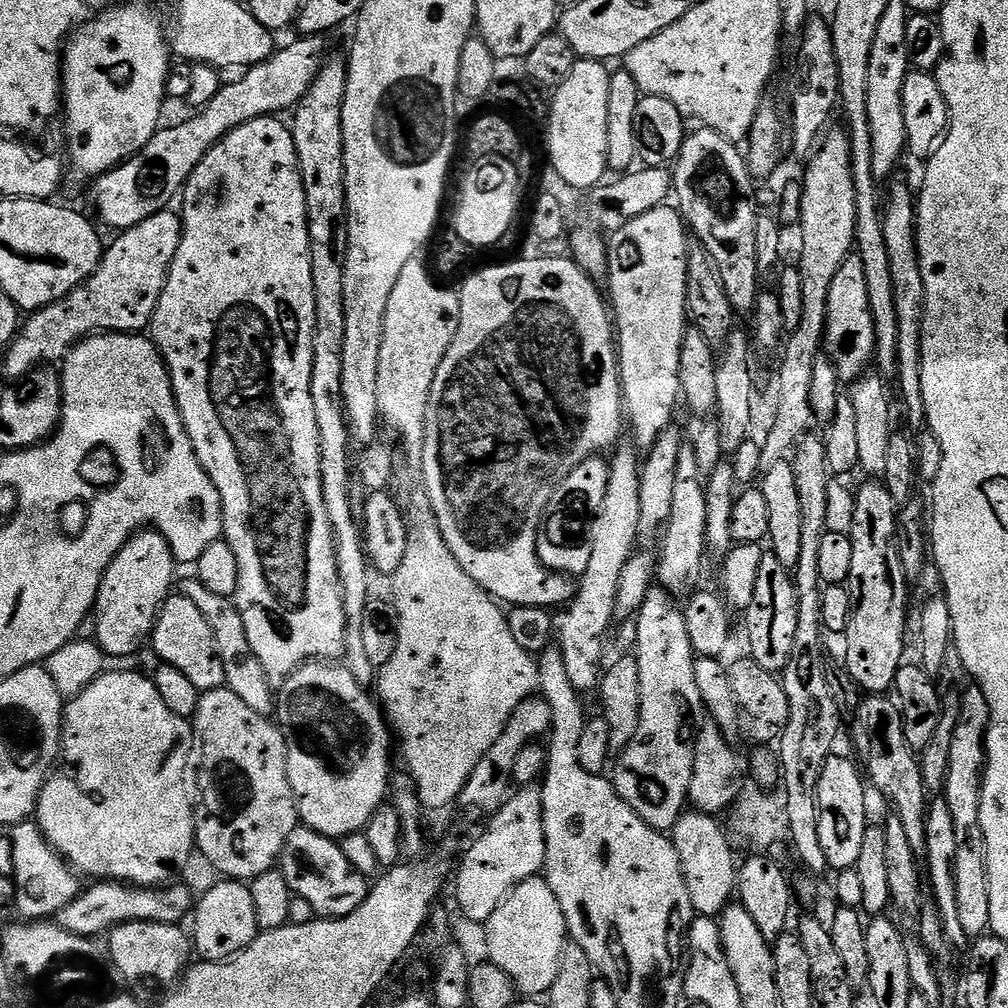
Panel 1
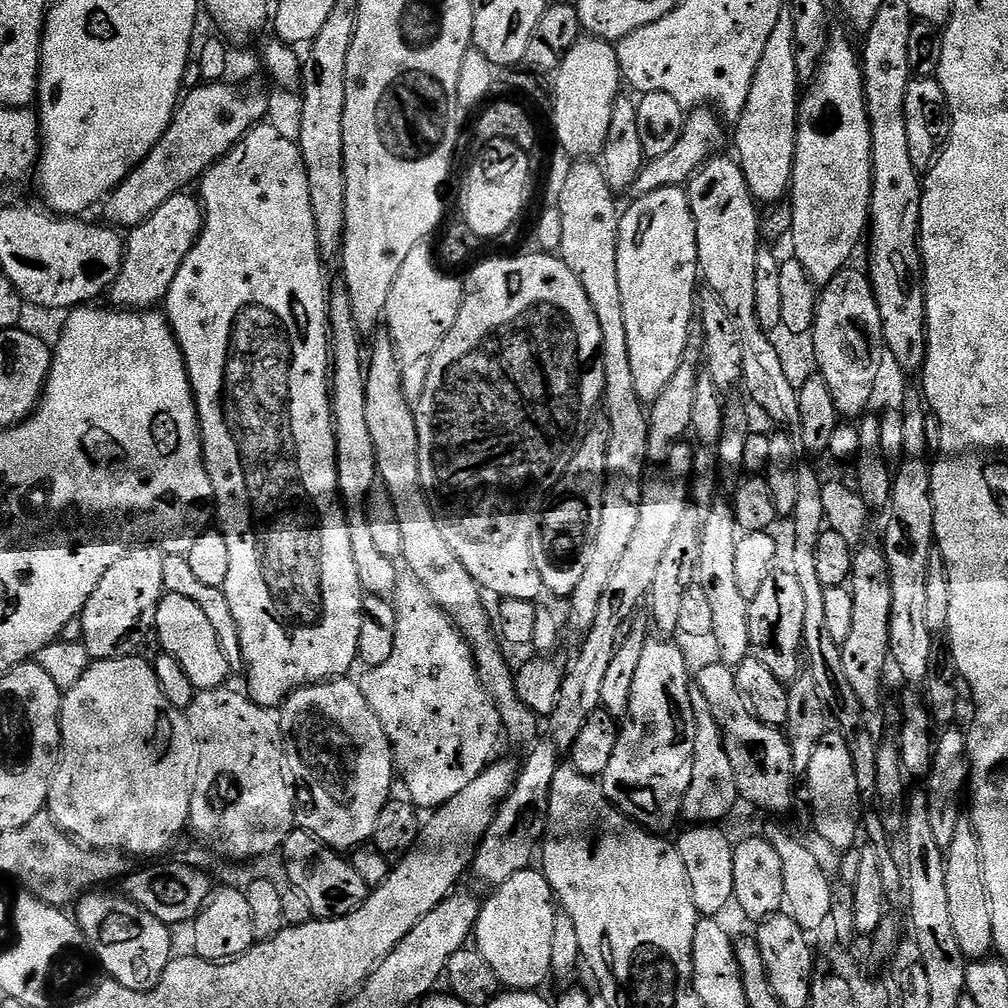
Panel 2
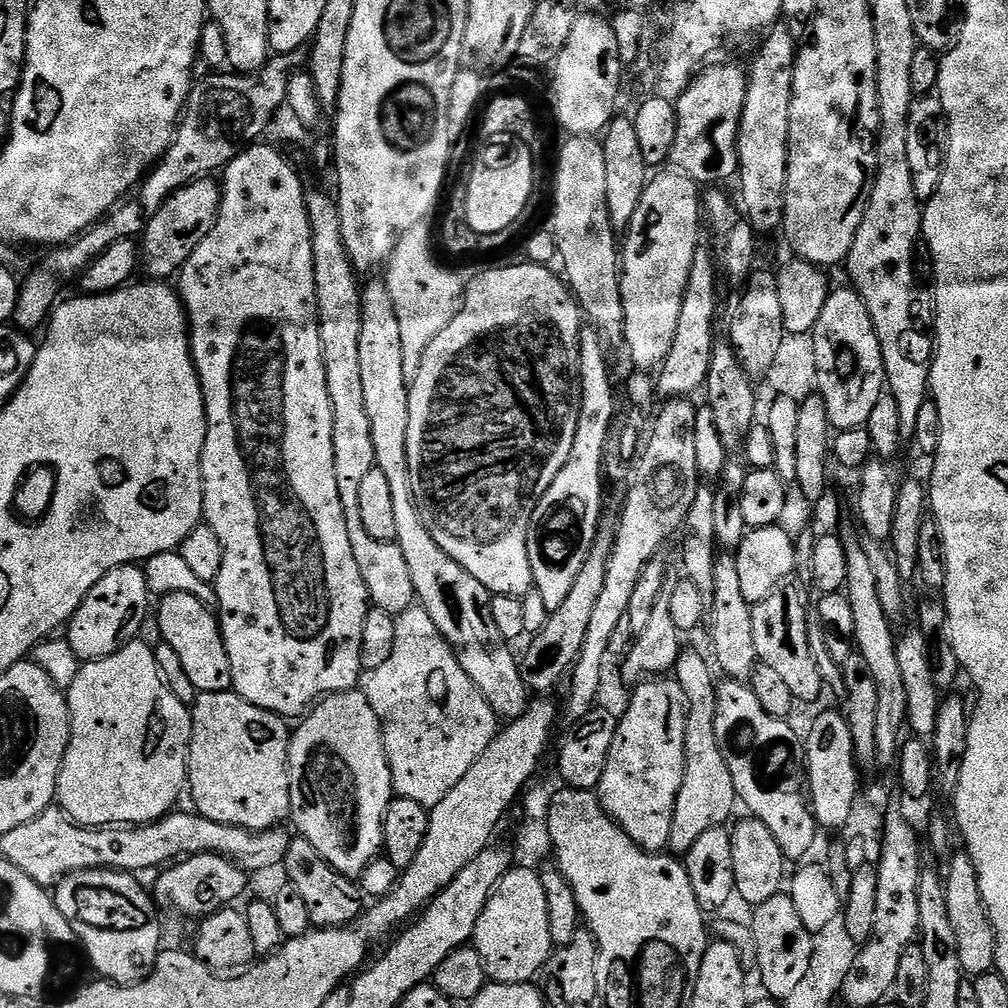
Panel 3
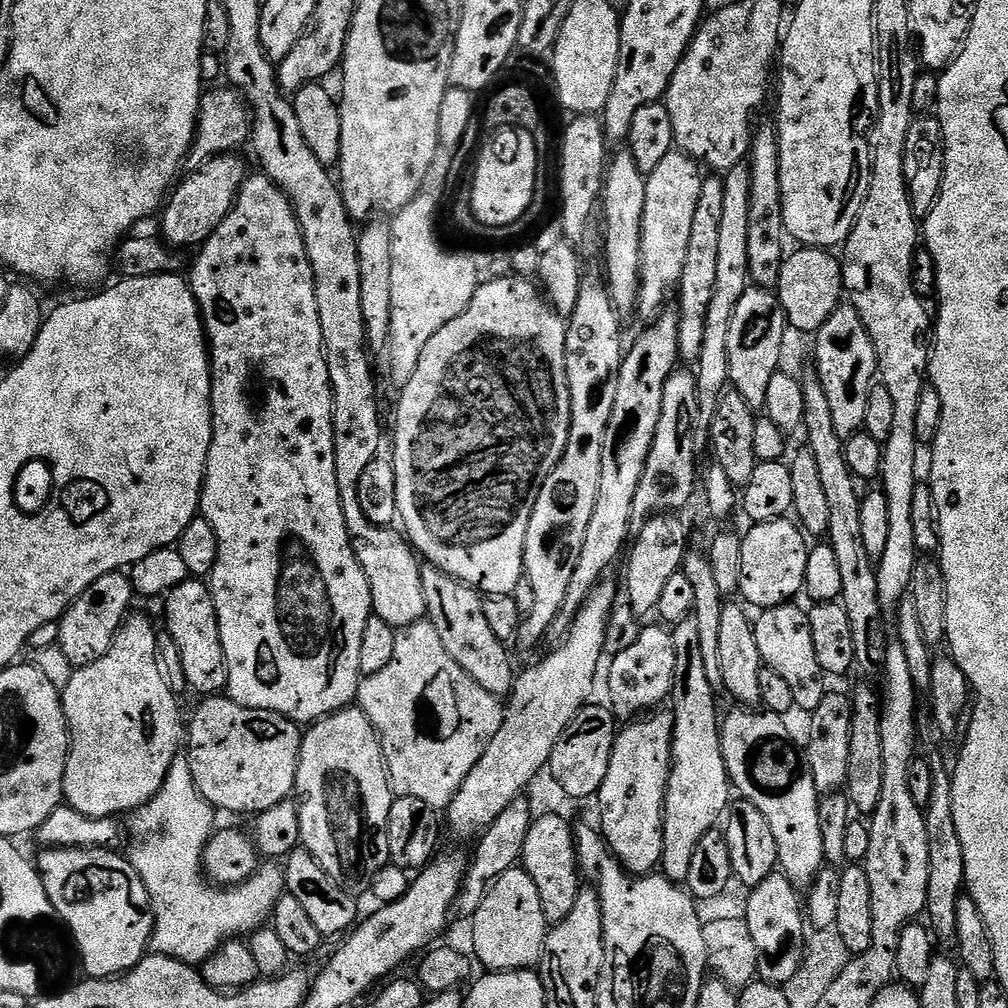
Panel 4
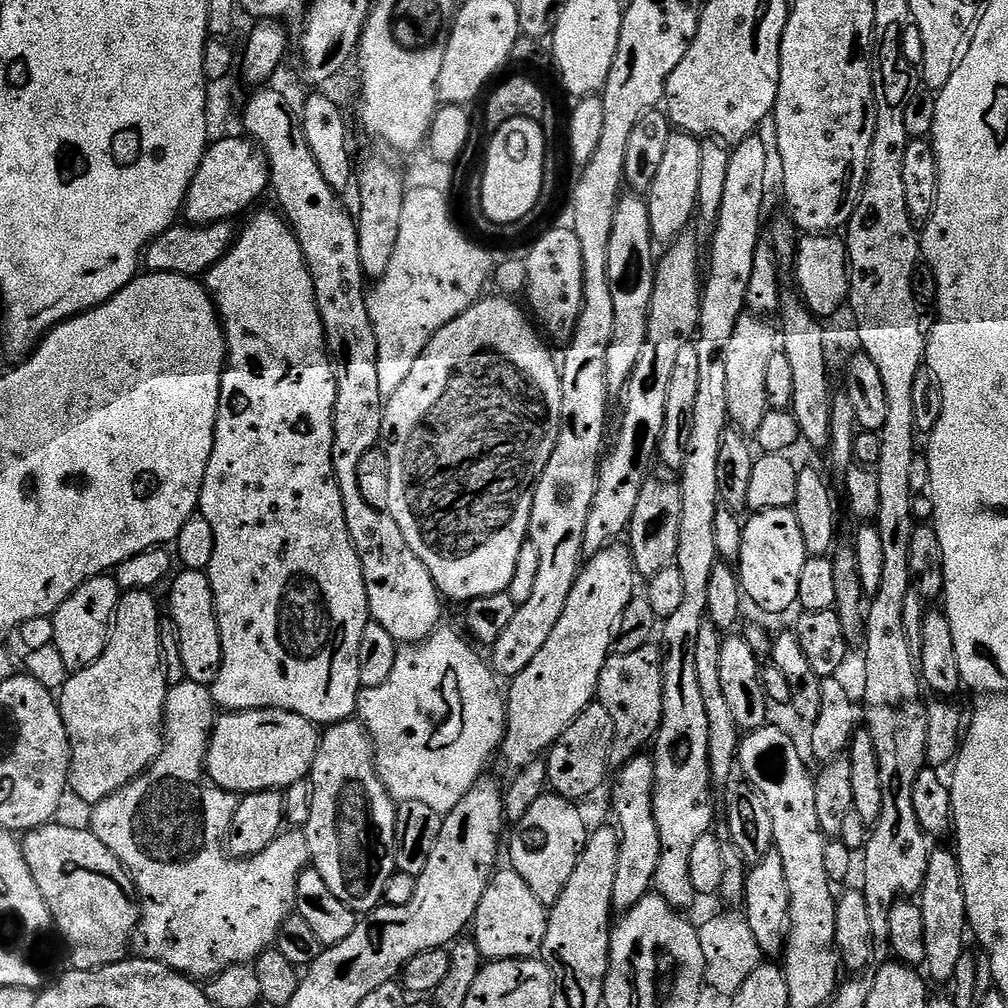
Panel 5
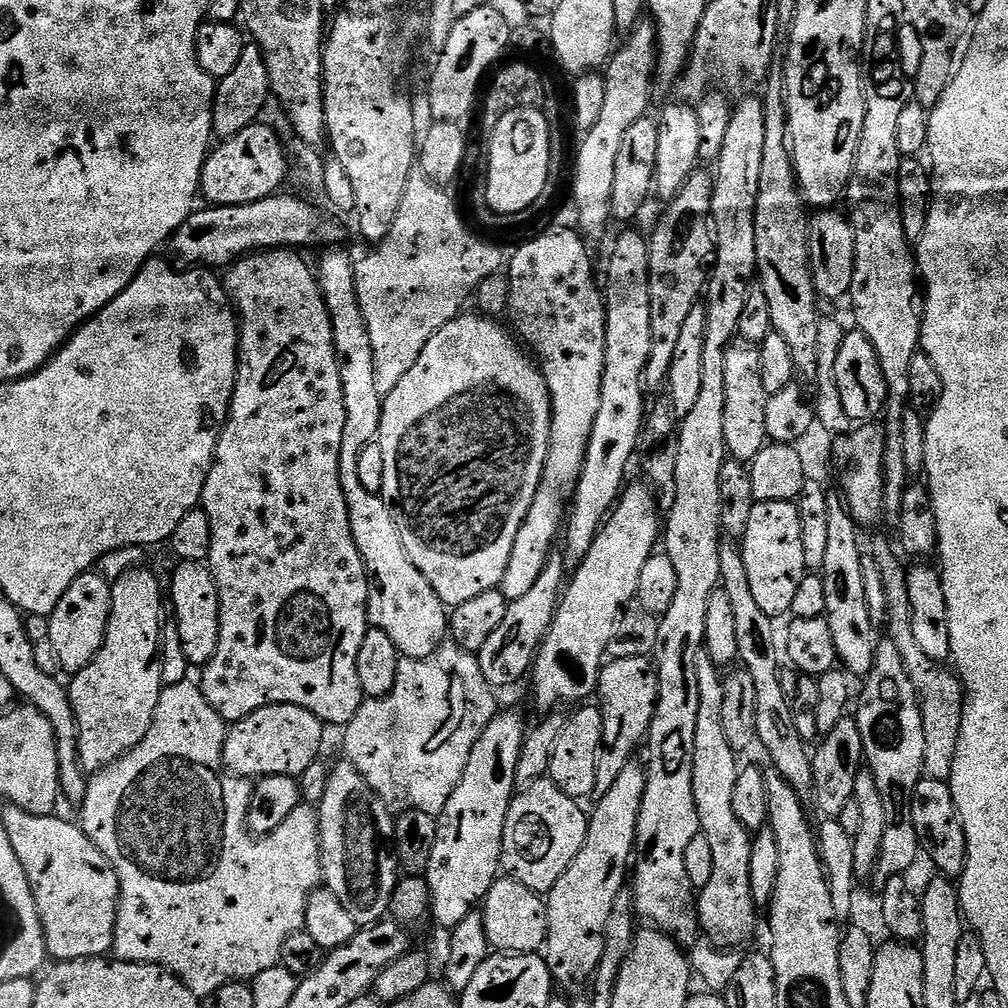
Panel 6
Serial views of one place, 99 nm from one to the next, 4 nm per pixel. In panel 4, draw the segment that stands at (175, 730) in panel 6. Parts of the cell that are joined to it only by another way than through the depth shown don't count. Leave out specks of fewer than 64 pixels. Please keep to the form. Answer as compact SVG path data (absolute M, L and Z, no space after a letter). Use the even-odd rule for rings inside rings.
M177 758L159 794L131 813L127 817L128 824L126 820L127 831L129 828L134 838L130 859L150 894L152 913L156 916L151 951L193 966L203 966L228 940L247 937L256 929L265 927L278 898L286 892L284 873L276 866L261 867L245 884L235 886L217 886L206 879L204 847L208 845L214 831L212 815L214 809L197 790L187 759Z

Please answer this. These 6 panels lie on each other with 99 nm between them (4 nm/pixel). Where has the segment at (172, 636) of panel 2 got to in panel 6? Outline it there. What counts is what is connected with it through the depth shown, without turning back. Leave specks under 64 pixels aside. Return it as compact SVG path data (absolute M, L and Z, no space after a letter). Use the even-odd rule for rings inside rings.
M185 560L175 566L177 568L172 572L172 592L170 588L170 612L176 617L178 634L182 638L182 654L186 654L189 665L203 666L210 662L210 658L214 658L214 650L218 650L220 633L218 586L207 563Z

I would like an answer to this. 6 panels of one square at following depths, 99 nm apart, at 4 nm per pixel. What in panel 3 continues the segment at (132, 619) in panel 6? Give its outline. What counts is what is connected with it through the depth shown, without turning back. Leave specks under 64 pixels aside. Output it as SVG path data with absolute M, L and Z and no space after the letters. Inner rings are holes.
M143 639L131 640L129 644L123 644L117 652L110 654L101 660L89 660L81 663L78 678L74 678L74 686L66 689L68 698L68 716L72 720L72 737L68 743L68 749L62 762L62 770L58 778L56 794L59 807L64 813L82 824L86 828L104 828L107 824L152 824L155 820L161 820L177 807L180 795L185 795L188 782L188 755L190 754L190 738L192 737L192 713L189 705L183 704L170 690L170 686L164 681L164 676L158 666L155 647L150 643L143 644Z

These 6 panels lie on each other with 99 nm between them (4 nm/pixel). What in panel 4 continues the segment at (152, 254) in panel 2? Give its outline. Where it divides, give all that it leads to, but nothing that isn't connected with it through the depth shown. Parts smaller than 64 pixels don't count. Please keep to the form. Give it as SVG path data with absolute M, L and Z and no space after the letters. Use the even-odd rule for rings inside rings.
M236 154L211 157L202 167L189 171L187 173L189 176L185 175L175 185L162 209L162 217L164 216L162 236L171 247L177 250L192 247L195 249L212 237L214 230L236 203L240 188L250 175L250 169L238 157Z

